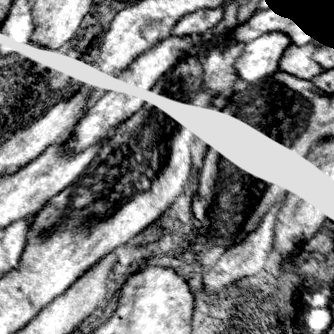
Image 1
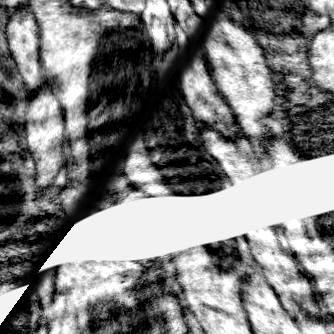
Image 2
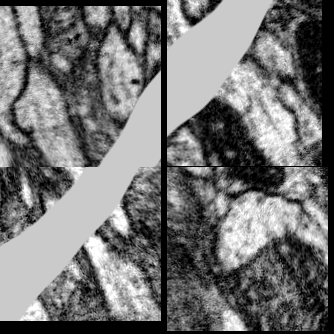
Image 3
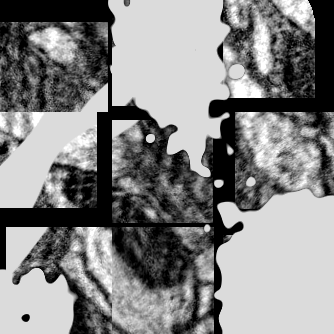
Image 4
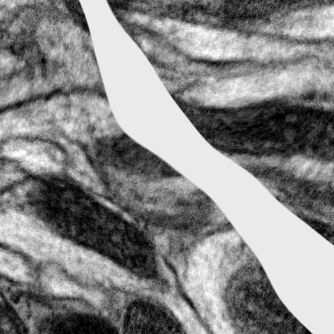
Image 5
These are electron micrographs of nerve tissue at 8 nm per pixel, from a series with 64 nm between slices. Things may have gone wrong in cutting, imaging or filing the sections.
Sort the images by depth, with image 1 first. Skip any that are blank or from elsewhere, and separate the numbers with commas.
1, 2, 5, 4, 3

